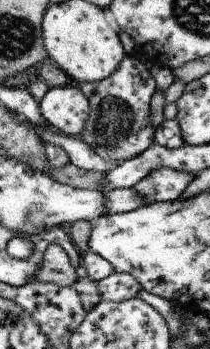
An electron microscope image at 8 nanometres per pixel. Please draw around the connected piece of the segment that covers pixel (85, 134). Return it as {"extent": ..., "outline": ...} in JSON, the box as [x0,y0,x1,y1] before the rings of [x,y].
{"extent":[75,55,156,163],"outline":[[[126,55],[110,76],[98,82],[75,82],[90,103],[90,114],[79,137],[102,160],[121,163],[142,154],[155,140],[151,123],[151,98],[156,81],[150,70],[132,55]]]}

